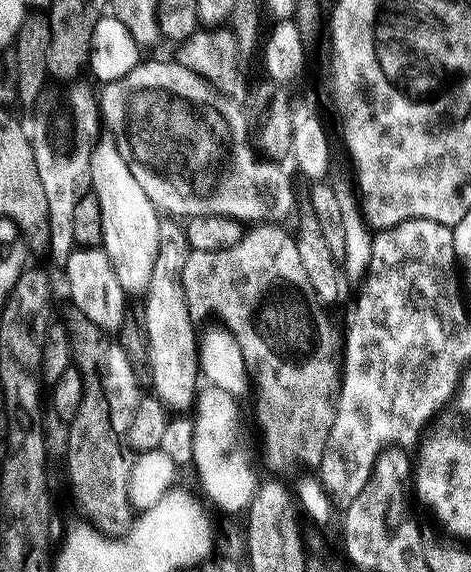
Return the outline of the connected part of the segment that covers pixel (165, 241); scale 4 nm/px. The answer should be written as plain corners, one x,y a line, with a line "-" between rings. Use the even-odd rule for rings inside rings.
168,221
160,229
160,256
156,262
156,278
147,292
148,304
144,307
142,330
147,338
154,379
151,390
163,407
172,413
188,413
193,410
198,394
196,378
201,378
198,329
192,324
193,308
184,292
182,272
188,259
188,237
179,222

